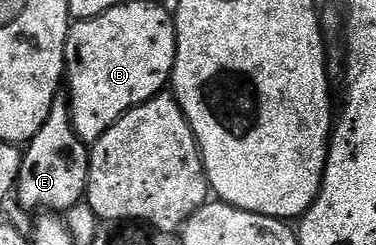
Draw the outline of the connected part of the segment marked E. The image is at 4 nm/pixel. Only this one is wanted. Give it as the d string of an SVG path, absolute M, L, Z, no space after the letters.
M66 96L56 97L49 111L49 119L45 119L45 127L37 131L32 141L26 142L22 155L23 162L17 186L17 200L22 209L43 209L39 211L63 215L84 200L91 158L88 146L84 145L75 133L71 122L71 106Z

